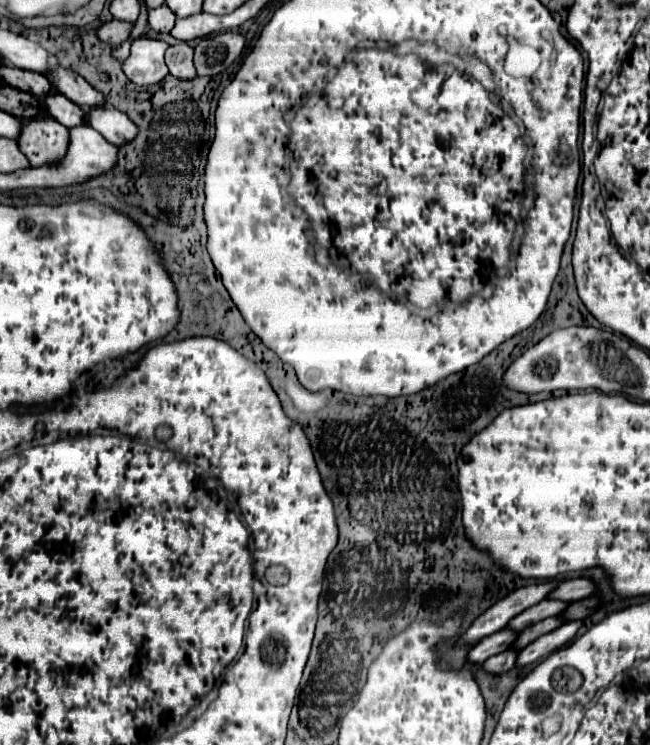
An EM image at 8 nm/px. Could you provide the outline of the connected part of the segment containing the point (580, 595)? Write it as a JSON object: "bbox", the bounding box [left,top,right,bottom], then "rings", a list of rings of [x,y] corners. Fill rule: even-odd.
{"bbox":[549,577,597,601],"rings":[[[577,577],[577,579],[567,579],[563,581],[549,597],[551,599],[561,599],[561,601],[579,601],[595,593],[597,585],[587,579],[587,577]]]}

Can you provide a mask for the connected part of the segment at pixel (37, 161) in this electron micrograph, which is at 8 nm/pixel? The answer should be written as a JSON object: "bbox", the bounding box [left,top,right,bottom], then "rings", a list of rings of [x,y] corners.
{"bbox":[19,117,69,167],"rings":[[[37,117],[23,123],[19,149],[33,167],[55,165],[67,153],[67,137],[69,129],[53,117]]]}

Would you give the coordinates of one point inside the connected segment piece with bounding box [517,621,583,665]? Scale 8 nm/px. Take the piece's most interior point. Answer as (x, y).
(552, 641)

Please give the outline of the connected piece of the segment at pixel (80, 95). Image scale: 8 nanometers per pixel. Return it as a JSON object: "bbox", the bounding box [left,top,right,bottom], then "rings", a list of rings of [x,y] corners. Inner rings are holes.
{"bbox":[47,69,107,109],"rings":[[[55,69],[53,73],[47,75],[51,79],[51,83],[57,87],[57,91],[65,97],[69,97],[73,103],[81,105],[83,109],[93,109],[97,105],[107,105],[107,101],[103,99],[103,95],[93,89],[81,75],[77,75],[71,69]]]}

